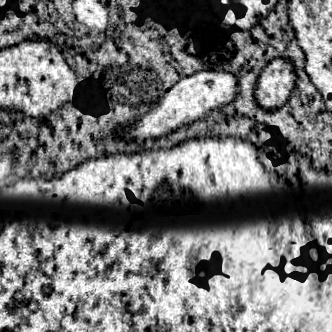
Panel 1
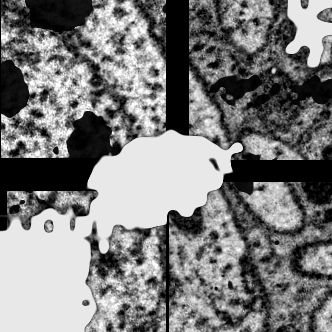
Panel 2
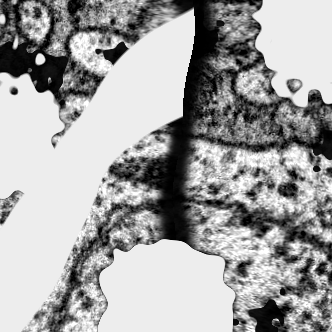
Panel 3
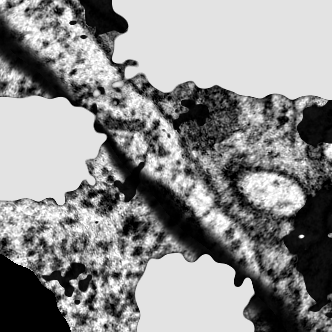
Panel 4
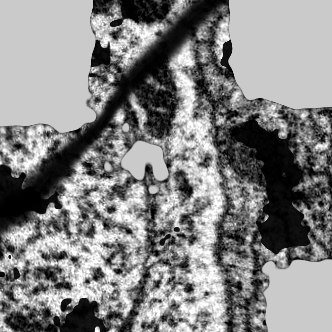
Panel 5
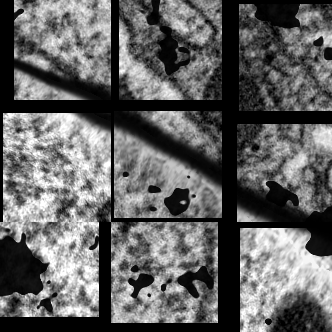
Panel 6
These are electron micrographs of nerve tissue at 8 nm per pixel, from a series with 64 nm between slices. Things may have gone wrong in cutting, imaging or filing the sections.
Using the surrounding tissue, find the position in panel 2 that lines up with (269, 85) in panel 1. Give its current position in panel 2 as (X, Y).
(308, 252)

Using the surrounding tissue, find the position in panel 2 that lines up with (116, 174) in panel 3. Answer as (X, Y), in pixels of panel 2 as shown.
(204, 265)

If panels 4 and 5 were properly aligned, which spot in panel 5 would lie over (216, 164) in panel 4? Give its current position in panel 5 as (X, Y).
(220, 109)

